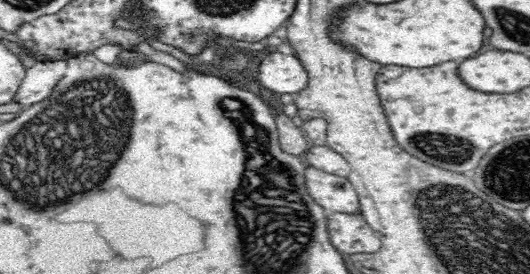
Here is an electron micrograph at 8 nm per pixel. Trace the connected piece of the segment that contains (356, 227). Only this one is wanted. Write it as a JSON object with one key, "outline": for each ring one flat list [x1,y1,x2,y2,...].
{"outline":[[328,212,327,224,329,240,341,253,358,256,377,252,381,248,379,235,360,213]]}

